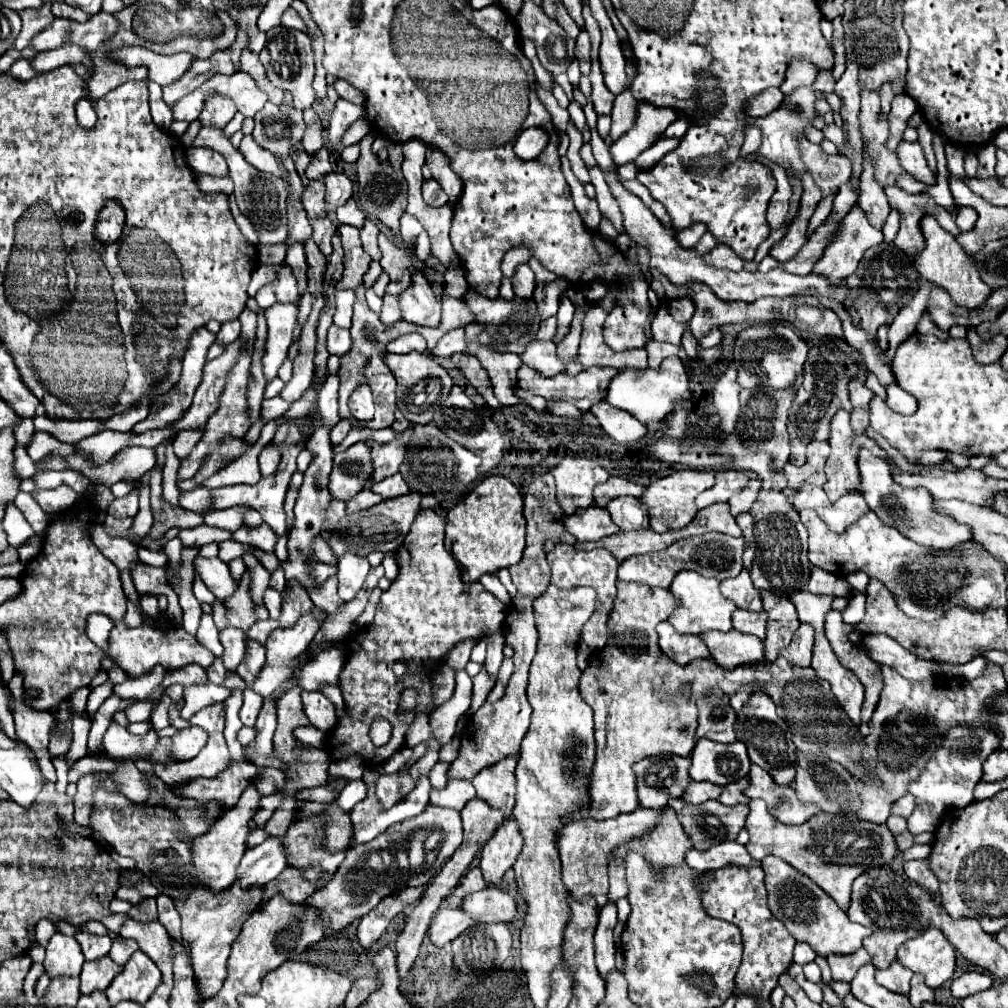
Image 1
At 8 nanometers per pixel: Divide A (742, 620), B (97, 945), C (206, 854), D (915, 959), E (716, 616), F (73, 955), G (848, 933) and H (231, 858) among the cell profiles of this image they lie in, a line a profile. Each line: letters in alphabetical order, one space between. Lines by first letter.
A
B
C H
D
E
F
G

